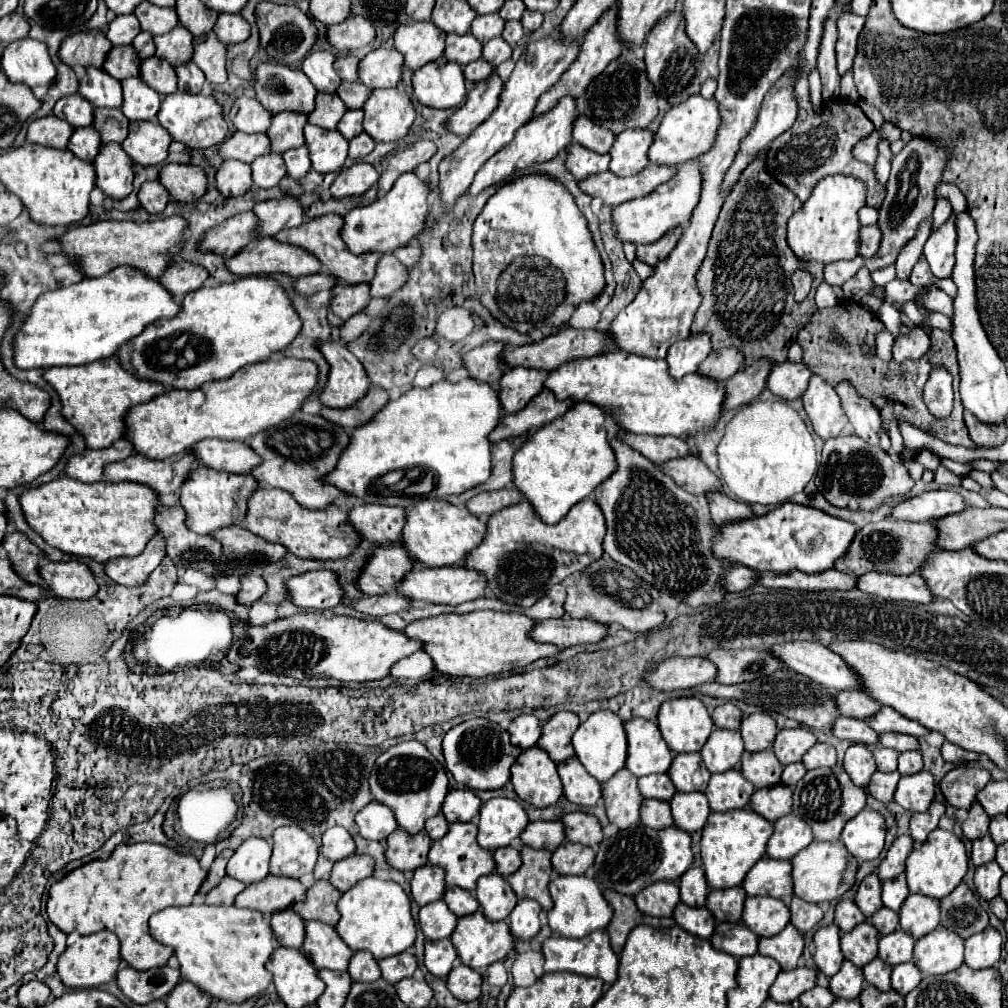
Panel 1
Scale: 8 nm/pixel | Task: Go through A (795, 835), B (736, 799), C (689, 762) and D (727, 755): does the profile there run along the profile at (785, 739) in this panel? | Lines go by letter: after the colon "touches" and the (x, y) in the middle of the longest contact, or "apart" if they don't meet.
A: apart
B: apart
C: apart
D: apart

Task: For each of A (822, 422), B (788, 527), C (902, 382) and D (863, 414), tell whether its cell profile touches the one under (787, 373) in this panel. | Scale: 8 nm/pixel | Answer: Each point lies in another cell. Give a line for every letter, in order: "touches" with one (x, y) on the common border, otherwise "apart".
A: touches (807, 387)
B: apart
C: touches (808, 367)
D: apart

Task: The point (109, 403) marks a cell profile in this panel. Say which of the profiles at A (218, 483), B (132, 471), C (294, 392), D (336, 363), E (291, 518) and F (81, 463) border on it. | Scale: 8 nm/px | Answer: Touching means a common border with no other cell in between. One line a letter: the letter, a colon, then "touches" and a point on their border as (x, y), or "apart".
A: apart
B: apart
C: touches (138, 404)
D: apart
E: apart
F: touches (108, 446)

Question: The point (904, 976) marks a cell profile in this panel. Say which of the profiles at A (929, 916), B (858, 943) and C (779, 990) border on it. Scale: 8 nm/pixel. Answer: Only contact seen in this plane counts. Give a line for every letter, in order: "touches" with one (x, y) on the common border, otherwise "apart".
A: apart
B: apart
C: apart

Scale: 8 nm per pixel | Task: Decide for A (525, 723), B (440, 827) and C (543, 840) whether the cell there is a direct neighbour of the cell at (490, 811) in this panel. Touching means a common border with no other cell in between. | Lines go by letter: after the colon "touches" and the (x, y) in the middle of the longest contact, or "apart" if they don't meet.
A: apart
B: apart
C: touches (523, 829)

